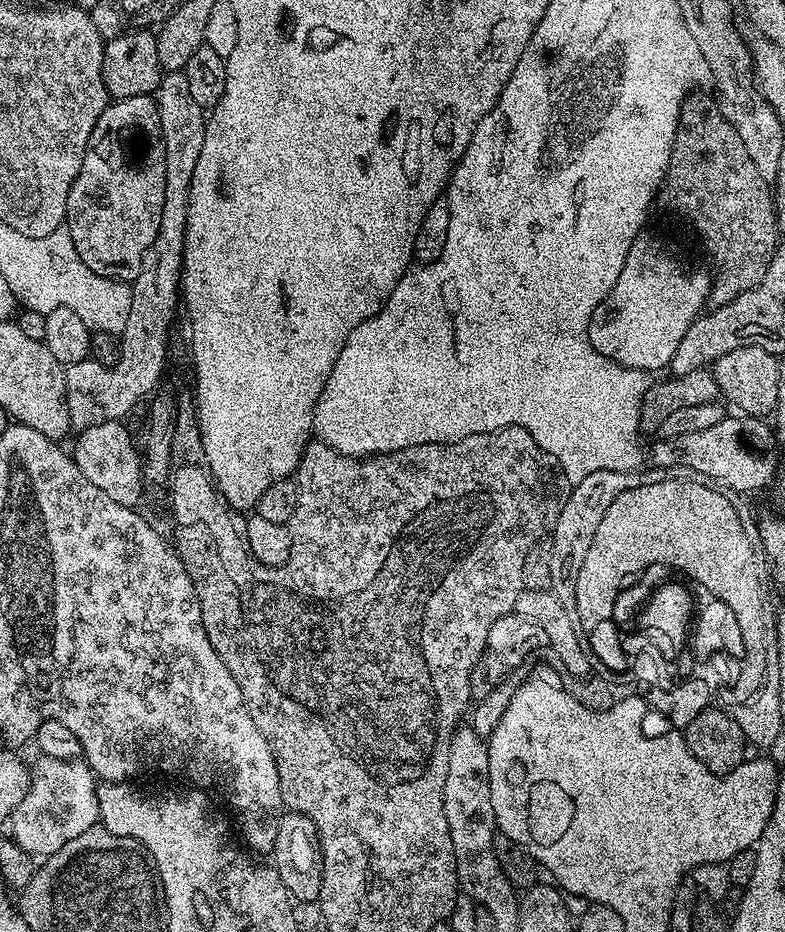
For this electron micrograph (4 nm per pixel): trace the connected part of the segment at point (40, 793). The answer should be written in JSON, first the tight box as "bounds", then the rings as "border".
{"bounds":[10,755,100,858],"border":[[[41,755],[39,759],[36,765],[34,763],[31,765],[28,792],[11,814],[10,836],[18,847],[28,852],[33,858],[47,858],[53,856],[58,850],[62,850],[66,842],[74,842],[78,834],[86,834],[86,830],[97,827],[100,820],[100,807],[96,793],[98,777],[80,758],[63,760]]]}

